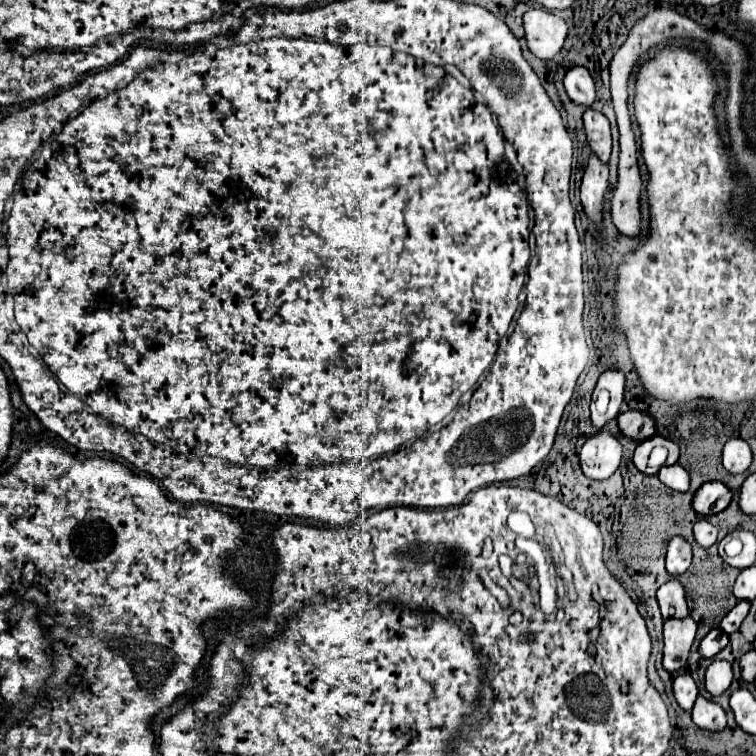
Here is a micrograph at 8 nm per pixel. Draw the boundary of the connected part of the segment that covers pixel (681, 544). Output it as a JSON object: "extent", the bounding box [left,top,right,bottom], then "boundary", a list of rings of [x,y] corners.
{"extent":[666,535,692,575],"boundary":[[[676,535],[670,539],[668,543],[668,551],[666,551],[666,569],[670,575],[682,575],[688,567],[690,567],[690,561],[692,561],[692,545]]]}

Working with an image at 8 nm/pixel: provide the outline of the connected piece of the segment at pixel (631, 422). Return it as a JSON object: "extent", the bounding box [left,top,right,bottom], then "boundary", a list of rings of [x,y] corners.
{"extent":[618,409,656,441],"boundary":[[[630,409],[626,413],[620,413],[618,425],[620,425],[620,431],[624,435],[632,437],[634,441],[644,441],[644,439],[648,439],[648,437],[652,437],[656,433],[654,417],[648,411]]]}

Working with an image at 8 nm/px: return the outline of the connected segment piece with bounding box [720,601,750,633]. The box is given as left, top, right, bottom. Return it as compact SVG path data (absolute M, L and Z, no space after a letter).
M738 601L738 605L722 619L722 623L720 623L722 631L724 633L734 633L742 625L744 617L748 615L748 609L750 609L750 603L748 601Z

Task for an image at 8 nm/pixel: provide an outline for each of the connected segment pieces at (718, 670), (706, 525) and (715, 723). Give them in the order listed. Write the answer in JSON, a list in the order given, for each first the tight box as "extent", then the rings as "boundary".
[{"extent":[706,659,732,695],"boundary":[[[714,659],[706,669],[706,689],[712,695],[724,693],[732,683],[732,665],[724,659]]]},{"extent":[694,519,718,547],"boundary":[[[700,519],[694,525],[694,539],[702,545],[702,547],[710,547],[716,543],[716,535],[718,535],[718,527],[712,525],[708,519]]]},{"extent":[692,695,726,731],"boundary":[[[700,695],[694,703],[694,709],[692,709],[692,721],[702,729],[720,731],[726,727],[726,713],[718,703],[704,699]]]}]

